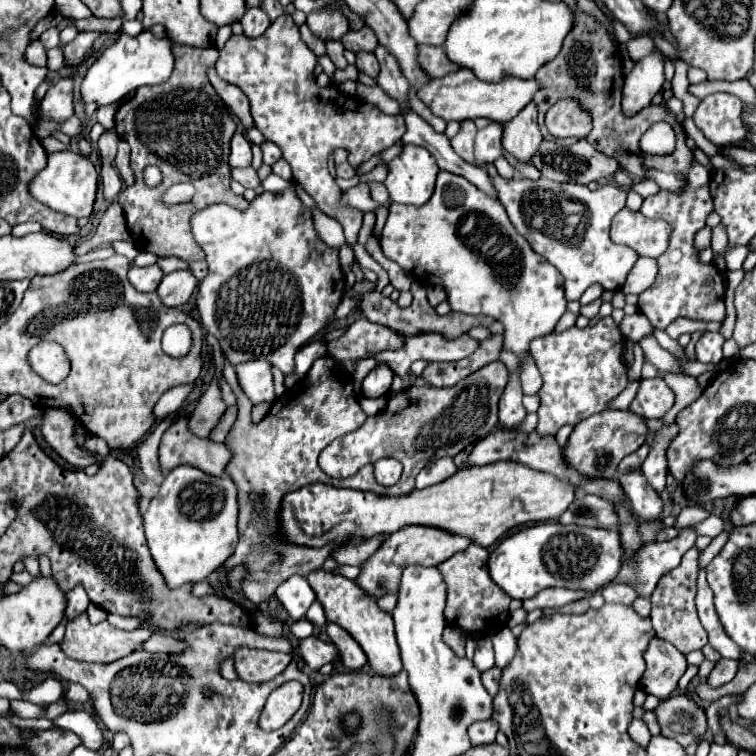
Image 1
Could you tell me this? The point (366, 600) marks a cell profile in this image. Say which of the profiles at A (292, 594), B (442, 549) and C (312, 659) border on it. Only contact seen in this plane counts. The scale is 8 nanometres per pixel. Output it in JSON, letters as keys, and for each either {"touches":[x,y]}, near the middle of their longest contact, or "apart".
{"A":{"touches":[312,588]},"B":{"touches":[364,590]},"C":"apart"}

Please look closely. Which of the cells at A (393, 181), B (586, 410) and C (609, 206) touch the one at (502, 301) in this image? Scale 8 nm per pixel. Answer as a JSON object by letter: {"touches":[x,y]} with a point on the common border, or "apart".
{"A":{"touches":[422,204]},"B":{"touches":[536,337]},"C":{"touches":[533,249]}}

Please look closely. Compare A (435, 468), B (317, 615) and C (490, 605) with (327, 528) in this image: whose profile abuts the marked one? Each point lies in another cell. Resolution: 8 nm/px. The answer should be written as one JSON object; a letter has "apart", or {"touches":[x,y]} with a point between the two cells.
{"A":{"touches":[438,482]},"B":"apart","C":{"touches":[480,544]}}

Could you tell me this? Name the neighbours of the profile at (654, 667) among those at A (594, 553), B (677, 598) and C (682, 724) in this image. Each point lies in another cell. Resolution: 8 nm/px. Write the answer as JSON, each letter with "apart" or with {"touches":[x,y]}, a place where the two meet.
{"A":"apart","B":{"touches":[671,644]},"C":{"touches":[669,696]}}

